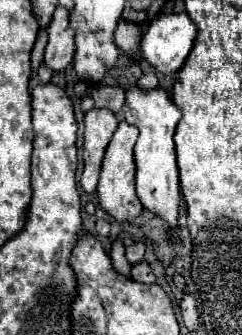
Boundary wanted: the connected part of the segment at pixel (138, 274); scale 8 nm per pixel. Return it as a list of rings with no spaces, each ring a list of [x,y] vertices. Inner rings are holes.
[[[145,261],[135,264],[131,269],[131,276],[134,280],[142,283],[152,284],[156,281],[149,264]]]

